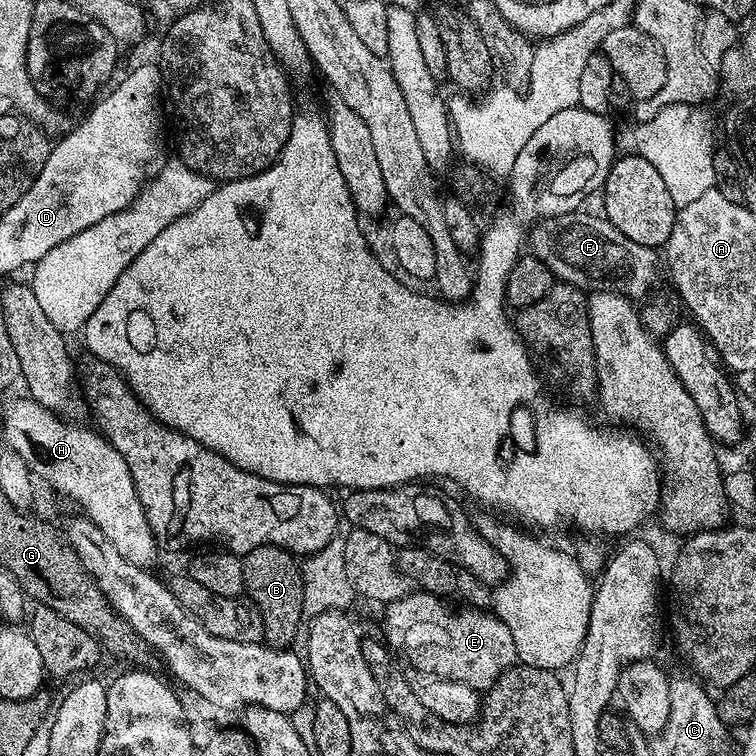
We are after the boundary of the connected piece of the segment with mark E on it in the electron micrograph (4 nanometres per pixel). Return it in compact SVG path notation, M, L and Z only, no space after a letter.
M413 590L408 595L398 598L383 609L383 639L393 653L401 652L418 671L424 672L420 674L441 680L457 680L471 688L487 690L496 683L503 672L517 663L514 634L510 634L508 627L491 611L475 612L472 608L464 608L461 612L455 612L448 603L447 599L432 592L419 590Z

